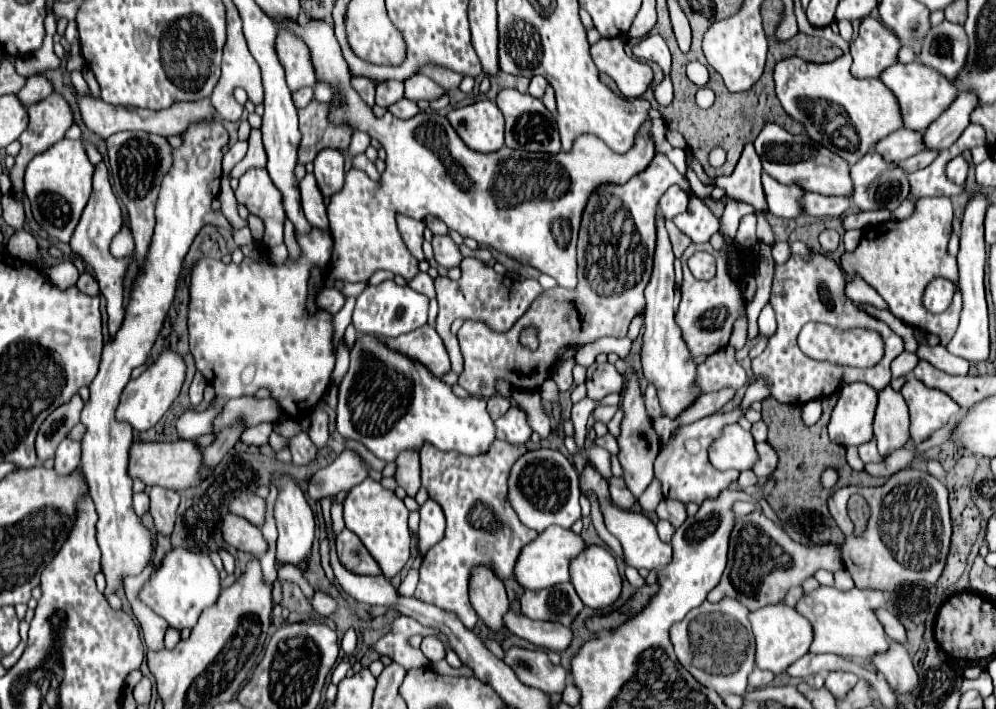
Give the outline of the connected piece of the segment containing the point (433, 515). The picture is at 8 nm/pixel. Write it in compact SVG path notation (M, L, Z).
M427 499L421 507L421 521L419 521L419 529L417 529L417 537L419 537L419 553L425 555L437 541L443 539L443 531L445 531L445 515L441 513L441 507Z

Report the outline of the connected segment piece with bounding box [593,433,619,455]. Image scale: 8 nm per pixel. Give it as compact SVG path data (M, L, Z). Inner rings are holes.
M607 433L607 435L603 435L603 437L593 437L593 445L599 445L599 447L607 449L611 455L617 455L617 453L619 453L617 439L615 439L611 433Z

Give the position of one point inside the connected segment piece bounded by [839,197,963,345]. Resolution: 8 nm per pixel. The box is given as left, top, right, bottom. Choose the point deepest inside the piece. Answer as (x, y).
(898, 259)

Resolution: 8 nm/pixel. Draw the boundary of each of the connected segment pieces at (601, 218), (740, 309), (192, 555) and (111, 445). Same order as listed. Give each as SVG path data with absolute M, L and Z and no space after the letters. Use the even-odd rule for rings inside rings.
M655 153L647 169L631 177L625 185L599 185L589 195L581 217L577 241L579 285L573 290L557 286L543 291L507 333L495 333L479 321L465 321L457 331L463 353L459 385L467 393L481 397L493 397L497 393L497 381L507 381L515 389L539 389L551 377L559 349L585 345L599 337L625 337L631 319L645 309L643 289L653 269L657 203L665 189L675 183L689 191L689 181L675 169L667 155ZM571 309L581 323L579 329L571 329ZM529 325L539 329L537 351L529 351L519 343L519 333Z
M691 243L685 253L681 255L683 263L683 285L681 285L681 303L677 311L677 325L683 331L683 341L693 357L701 355L713 355L715 351L723 349L729 343L733 323L745 313L745 299L743 299L743 289L741 289L741 279L731 277L729 273L729 255L725 251L715 251L709 243ZM695 251L709 251L717 259L717 273L711 281L699 281L691 275L687 267L687 259Z
M173 547L165 553L149 581L141 587L139 599L157 615L161 615L169 623L169 627L183 631L193 629L197 625L197 619L203 613L203 609L211 607L217 601L219 591L219 573L207 555Z
M213 113L213 117L209 121L195 121L191 123L183 133L181 133L181 147L173 147L171 155L173 155L173 165L169 169L169 173L163 177L161 181L161 191L157 197L157 205L155 205L155 215L157 215L157 225L155 225L155 235L151 241L151 251L149 251L149 261L145 263L145 271L141 275L137 275L137 279L133 281L133 289L131 289L131 299L125 311L125 321L121 325L121 329L117 331L115 339L109 341L103 347L103 359L101 359L101 367L97 377L93 379L93 383L89 385L91 395L89 401L85 403L83 411L81 411L81 423L85 425L85 435L81 439L81 469L83 469L83 477L87 481L89 487L89 495L97 507L97 543L101 549L101 567L107 579L107 589L115 591L123 585L123 577L125 575L137 575L143 571L143 567L147 565L149 557L151 557L151 535L149 531L141 525L141 519L133 513L131 507L131 485L133 481L127 475L127 463L129 463L129 445L133 441L133 429L129 429L129 425L121 425L115 419L115 409L119 405L119 397L123 387L129 381L129 375L135 367L143 365L143 361L147 359L155 337L165 321L167 309L173 303L175 297L175 287L177 287L177 279L181 273L181 261L185 257L185 253L189 251L195 235L201 231L203 225L215 225L216 227L224 227L231 232L231 225L222 213L215 213L211 209L211 201L213 197L219 193L219 183L222 177L222 161L223 161L223 147L229 143L229 133L223 127L223 121L217 113Z

